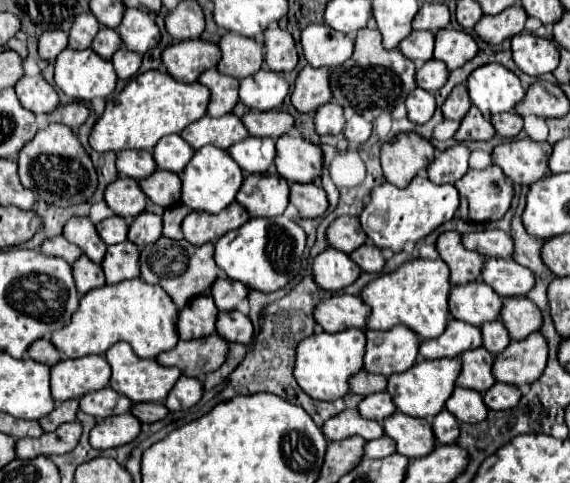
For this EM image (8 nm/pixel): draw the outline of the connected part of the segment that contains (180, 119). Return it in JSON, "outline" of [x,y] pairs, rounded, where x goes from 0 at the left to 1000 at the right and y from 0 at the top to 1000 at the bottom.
{"outline":[[[268,143],[244,151],[226,164],[219,184],[188,209],[181,238],[167,251],[156,300],[181,313],[216,313],[216,308],[251,308],[268,313],[275,292],[300,275],[318,275],[325,259],[353,246],[363,234],[367,184],[353,172],[318,172],[296,159],[289,147]]]}

